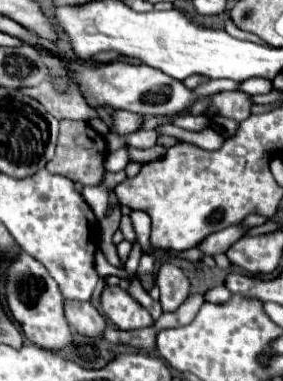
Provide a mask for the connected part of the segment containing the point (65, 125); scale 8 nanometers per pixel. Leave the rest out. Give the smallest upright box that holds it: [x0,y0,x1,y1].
[47,120,107,186]

